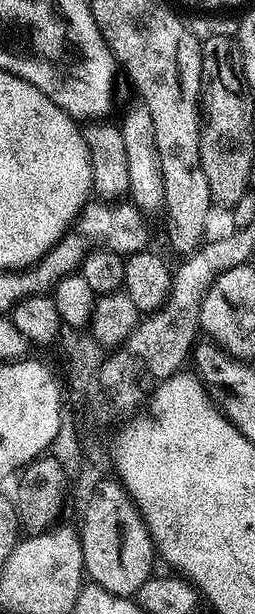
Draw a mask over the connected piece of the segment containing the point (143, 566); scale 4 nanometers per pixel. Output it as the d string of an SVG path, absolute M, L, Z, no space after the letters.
M119 479L100 480L96 489L88 496L84 504L84 513L80 516L78 531L80 534L80 545L82 546L82 558L84 559L84 570L87 579L97 584L102 590L106 590L115 596L135 597L138 586L146 582L154 574L152 568L152 556L154 560L154 549L152 539L148 533L148 527L144 524L140 512L136 509L136 503L128 497Z

